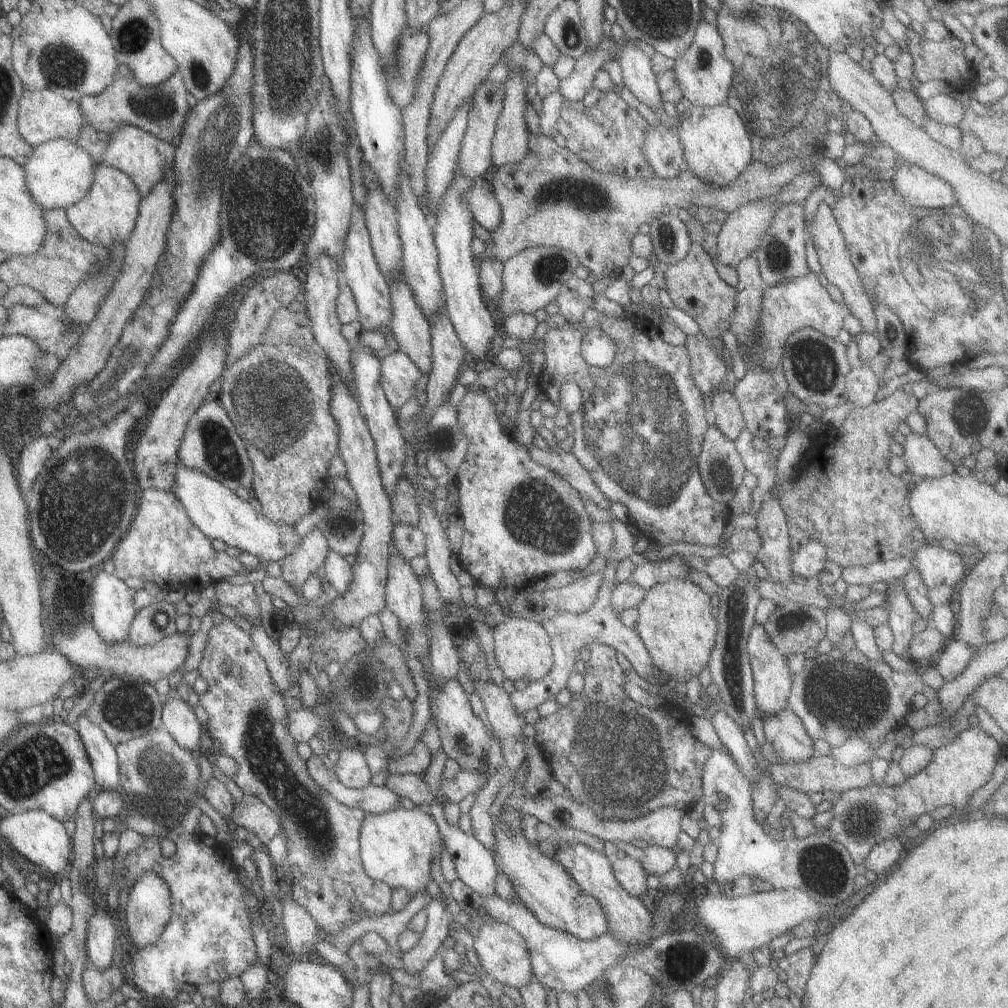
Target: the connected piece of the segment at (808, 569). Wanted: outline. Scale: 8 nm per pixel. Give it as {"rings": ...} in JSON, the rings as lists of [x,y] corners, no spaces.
{"rings":[[[810,540],[795,544],[790,566],[794,575],[808,579],[820,574],[826,568],[827,560],[826,547],[821,542]]]}

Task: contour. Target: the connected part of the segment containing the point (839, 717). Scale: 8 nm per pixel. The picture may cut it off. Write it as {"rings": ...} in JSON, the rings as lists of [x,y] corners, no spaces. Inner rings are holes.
{"rings":[[[833,647],[828,654],[806,659],[804,668],[793,674],[791,680],[787,708],[802,721],[806,734],[811,736],[812,740],[826,740],[830,745],[837,746],[845,740],[850,740],[850,737],[858,737],[877,750],[883,745],[888,732],[905,730],[906,718],[914,710],[912,698],[922,692],[924,685],[920,666],[903,664],[895,670],[885,662],[872,662],[855,647],[848,652]]]}

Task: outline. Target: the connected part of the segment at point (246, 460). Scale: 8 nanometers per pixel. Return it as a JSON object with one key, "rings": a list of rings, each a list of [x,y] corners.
{"rings":[[[219,400],[204,401],[190,417],[177,455],[178,462],[182,466],[200,470],[202,474],[217,480],[230,490],[236,491],[240,486],[248,490],[252,488],[252,476],[254,476],[252,461],[242,438]]]}

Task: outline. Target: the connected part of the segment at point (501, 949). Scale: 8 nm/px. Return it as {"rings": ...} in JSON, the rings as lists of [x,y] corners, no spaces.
{"rings":[[[494,921],[491,924],[482,924],[474,935],[473,947],[486,974],[501,983],[503,986],[522,988],[532,978],[532,967],[528,947],[522,936],[514,928],[501,922]]]}

